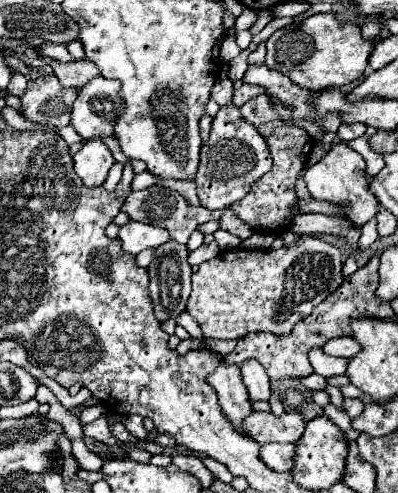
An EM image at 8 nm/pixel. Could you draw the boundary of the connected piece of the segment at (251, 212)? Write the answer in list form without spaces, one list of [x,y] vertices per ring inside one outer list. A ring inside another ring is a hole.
[[[261,94],[257,98],[245,102],[241,106],[241,114],[265,138],[265,142],[267,142],[267,146],[271,150],[271,156],[273,156],[273,168],[265,176],[261,176],[253,184],[249,194],[243,200],[235,202],[231,208],[255,232],[263,232],[263,230],[265,232],[271,232],[271,230],[283,232],[293,224],[295,216],[299,216],[295,212],[295,204],[297,204],[296,179],[299,170],[303,168],[303,164],[309,160],[309,154],[311,154],[311,150],[315,146],[315,140],[307,134],[307,130],[303,130],[303,128],[299,128],[295,124],[289,124],[289,122],[283,122],[275,114],[273,100],[267,94]]]

